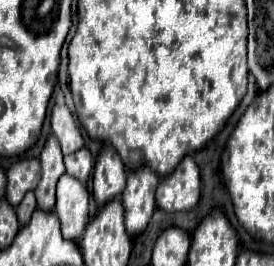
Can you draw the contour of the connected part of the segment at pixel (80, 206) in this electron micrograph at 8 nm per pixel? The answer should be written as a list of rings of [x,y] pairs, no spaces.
[[[63,174],[57,184],[55,214],[61,220],[63,238],[79,242],[89,218],[89,192],[87,188],[69,174]]]

